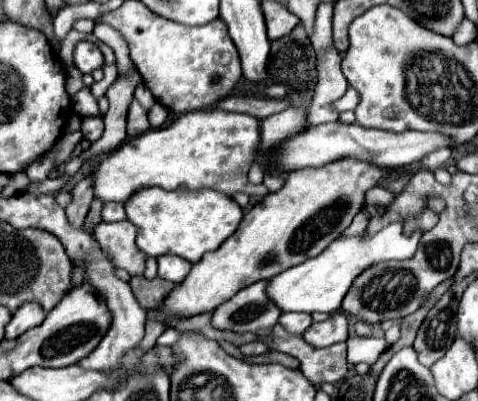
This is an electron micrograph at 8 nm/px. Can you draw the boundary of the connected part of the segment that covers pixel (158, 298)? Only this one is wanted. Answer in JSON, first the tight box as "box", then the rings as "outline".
{"box":[128,276,176,312],"outline":[[[132,276],[128,284],[130,284],[138,304],[148,312],[156,312],[154,308],[158,308],[164,302],[164,298],[168,296],[168,292],[172,292],[176,288],[176,284],[166,282],[162,278],[148,280],[144,276],[136,276],[136,278]]]}

